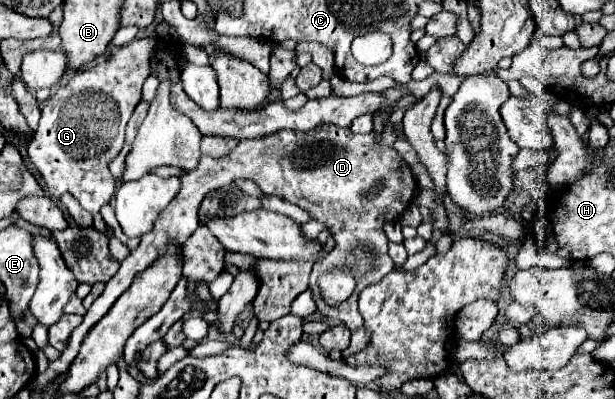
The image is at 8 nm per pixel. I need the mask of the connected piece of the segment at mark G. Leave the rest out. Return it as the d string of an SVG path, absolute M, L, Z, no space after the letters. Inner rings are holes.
M141 37L125 47L113 49L107 61L79 71L65 87L59 87L43 103L41 121L29 141L27 153L31 163L43 175L47 193L53 197L71 193L81 207L93 215L111 201L115 179L109 173L107 163L125 143L125 125L141 99L143 81L149 77L153 47L153 37Z

